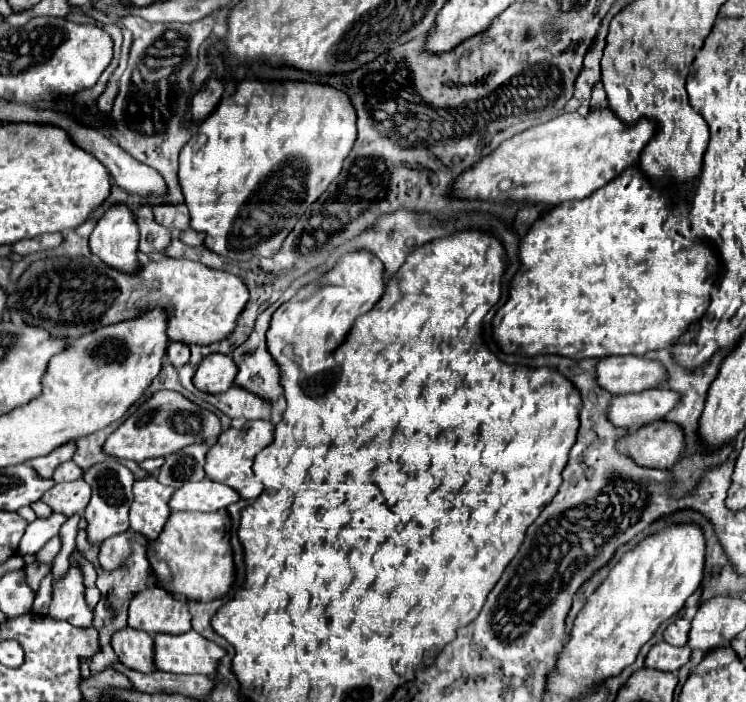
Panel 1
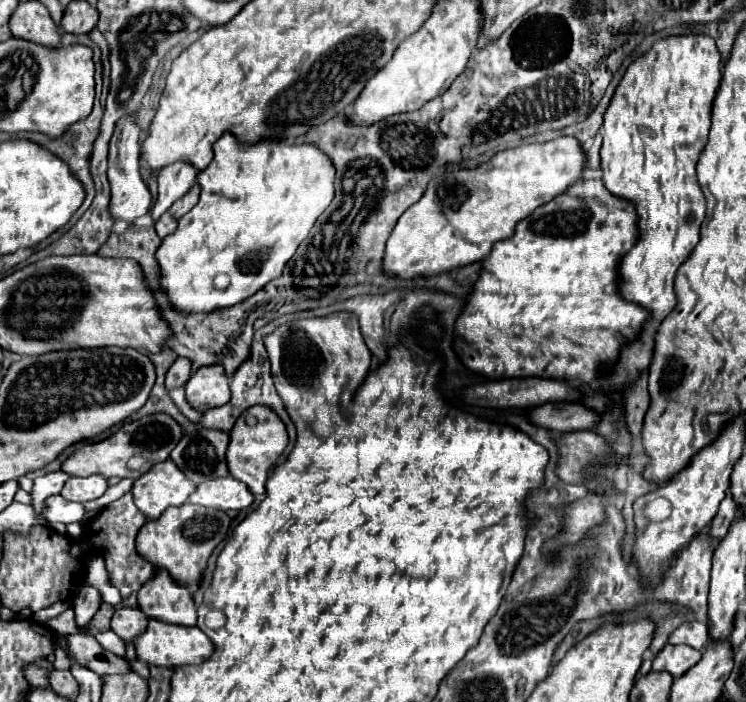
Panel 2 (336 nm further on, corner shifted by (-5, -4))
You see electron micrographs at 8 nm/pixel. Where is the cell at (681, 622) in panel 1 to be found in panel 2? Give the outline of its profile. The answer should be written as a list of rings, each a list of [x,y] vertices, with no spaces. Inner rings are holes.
[[[693,621],[693,623],[683,623],[681,627],[677,627],[671,637],[669,637],[671,645],[691,645],[695,649],[703,649],[709,643],[709,631],[705,623]]]

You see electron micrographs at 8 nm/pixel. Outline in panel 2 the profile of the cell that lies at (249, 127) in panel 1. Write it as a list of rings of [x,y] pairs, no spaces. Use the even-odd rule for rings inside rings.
[[[225,133],[213,145],[215,157],[207,169],[197,175],[201,185],[199,203],[179,219],[173,235],[167,235],[157,249],[161,289],[167,293],[169,303],[181,313],[211,313],[217,309],[233,307],[269,281],[283,273],[287,259],[291,259],[299,243],[309,235],[317,217],[333,201],[333,163],[315,145],[295,145],[289,141],[259,141],[241,145],[233,135]]]

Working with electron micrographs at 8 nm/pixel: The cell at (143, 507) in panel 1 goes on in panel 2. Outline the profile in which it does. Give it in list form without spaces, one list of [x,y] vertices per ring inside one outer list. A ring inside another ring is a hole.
[[[171,459],[153,465],[149,473],[133,483],[135,505],[149,519],[157,519],[167,507],[187,503],[189,495],[197,485],[189,481]]]

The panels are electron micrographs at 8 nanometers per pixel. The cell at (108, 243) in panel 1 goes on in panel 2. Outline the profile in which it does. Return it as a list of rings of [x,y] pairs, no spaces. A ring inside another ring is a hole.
[[[121,117],[115,125],[115,133],[109,143],[109,183],[111,183],[111,215],[121,217],[127,223],[133,223],[137,217],[149,213],[151,207],[151,193],[147,185],[141,179],[139,173],[139,141],[141,141],[141,129],[137,125],[137,117]]]

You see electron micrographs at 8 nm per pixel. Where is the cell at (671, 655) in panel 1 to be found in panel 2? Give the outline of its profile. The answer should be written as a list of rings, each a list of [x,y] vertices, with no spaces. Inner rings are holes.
[[[665,645],[653,659],[653,671],[667,671],[677,679],[699,663],[699,659],[701,651],[697,649],[689,649],[687,645]]]

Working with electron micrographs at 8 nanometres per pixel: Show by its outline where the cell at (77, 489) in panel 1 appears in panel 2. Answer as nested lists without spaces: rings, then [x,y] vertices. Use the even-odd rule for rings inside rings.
[[[89,475],[89,477],[69,477],[63,485],[61,495],[69,501],[85,503],[101,497],[107,491],[107,479],[103,475]]]

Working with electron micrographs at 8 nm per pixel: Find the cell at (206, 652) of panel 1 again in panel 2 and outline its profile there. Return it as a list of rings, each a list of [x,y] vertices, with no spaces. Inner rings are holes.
[[[149,619],[149,625],[137,641],[133,641],[137,659],[149,663],[149,665],[161,665],[161,667],[175,667],[175,665],[193,665],[201,663],[213,653],[213,645],[209,637],[199,627],[183,627],[183,625],[169,625],[161,621]]]

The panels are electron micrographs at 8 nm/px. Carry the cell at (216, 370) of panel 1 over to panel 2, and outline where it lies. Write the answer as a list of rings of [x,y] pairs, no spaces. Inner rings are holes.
[[[209,365],[197,369],[185,383],[185,399],[197,411],[221,407],[231,399],[229,379],[221,365]]]

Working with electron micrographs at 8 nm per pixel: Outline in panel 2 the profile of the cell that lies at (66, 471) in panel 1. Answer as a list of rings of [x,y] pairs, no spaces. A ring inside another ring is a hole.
[[[55,471],[55,473],[47,473],[43,477],[37,477],[33,481],[33,491],[31,491],[31,499],[33,499],[33,509],[39,517],[43,517],[43,507],[45,507],[45,499],[51,495],[59,495],[65,481],[69,479],[67,473],[63,471]]]

